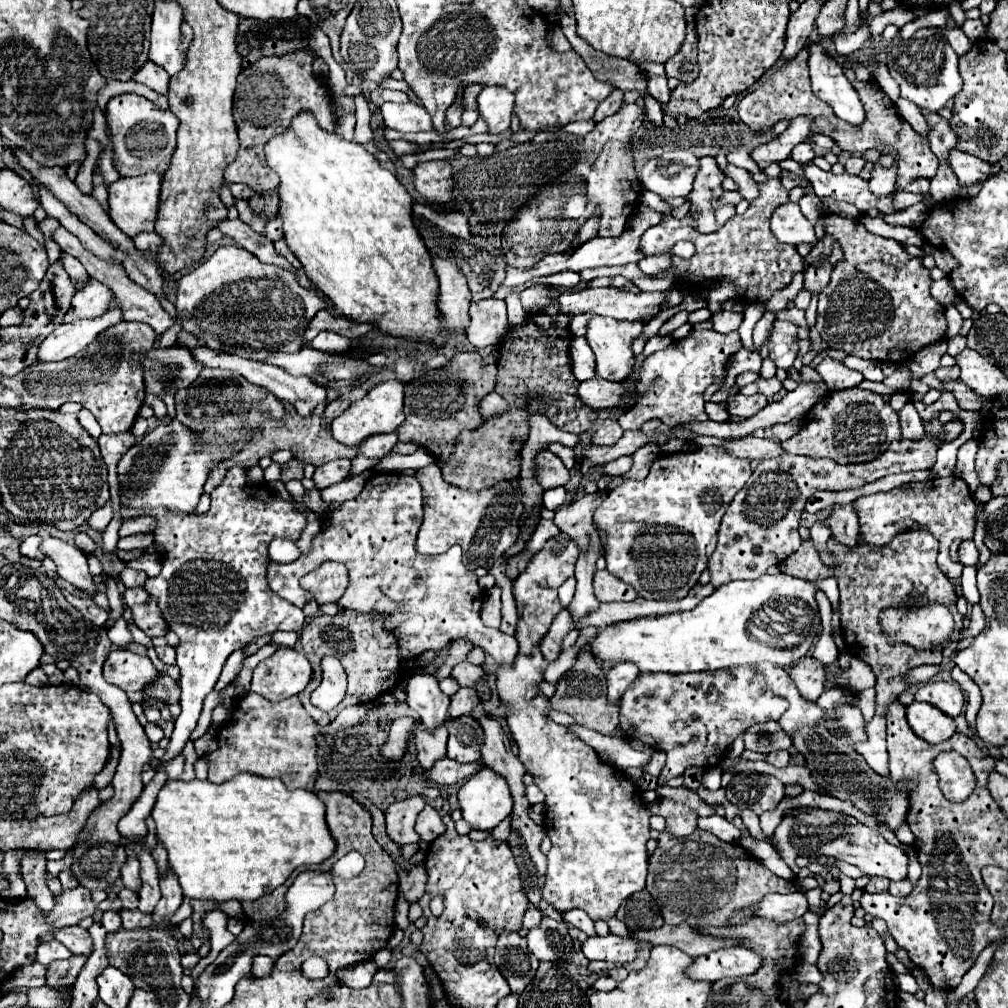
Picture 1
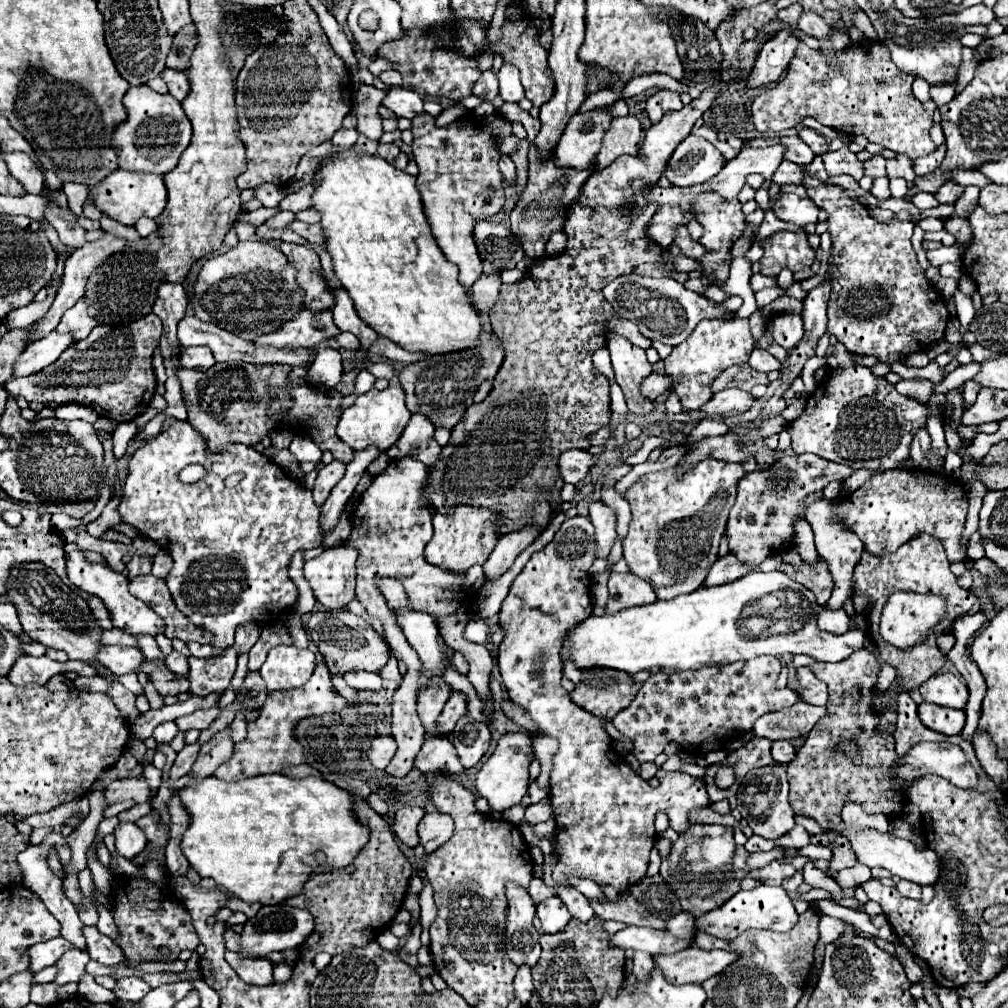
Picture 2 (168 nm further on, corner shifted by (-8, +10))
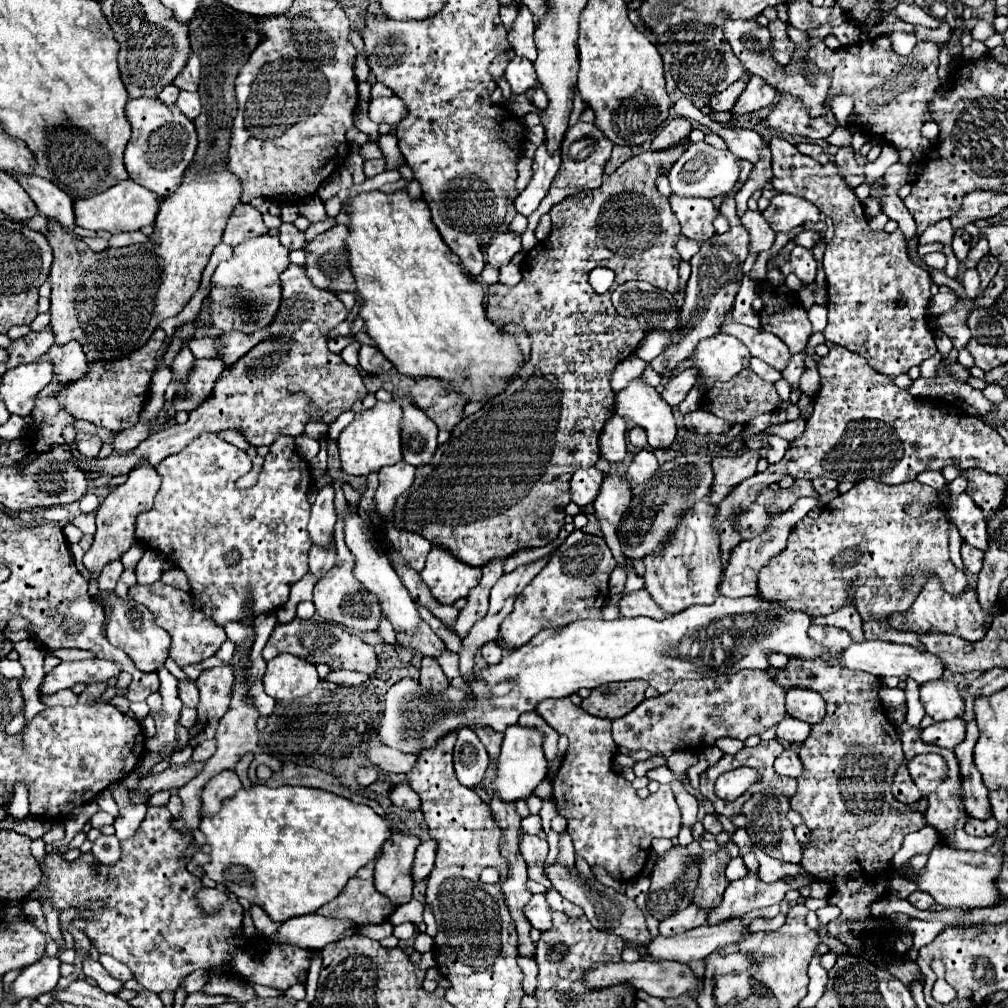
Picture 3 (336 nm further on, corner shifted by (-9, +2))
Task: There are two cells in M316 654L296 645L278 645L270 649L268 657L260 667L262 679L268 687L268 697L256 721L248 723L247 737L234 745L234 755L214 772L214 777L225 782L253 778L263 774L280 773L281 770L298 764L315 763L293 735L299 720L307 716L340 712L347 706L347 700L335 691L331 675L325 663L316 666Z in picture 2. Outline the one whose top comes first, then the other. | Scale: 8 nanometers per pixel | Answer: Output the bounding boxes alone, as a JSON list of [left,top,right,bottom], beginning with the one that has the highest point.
[[260,645,316,691],[214,663,347,782]]

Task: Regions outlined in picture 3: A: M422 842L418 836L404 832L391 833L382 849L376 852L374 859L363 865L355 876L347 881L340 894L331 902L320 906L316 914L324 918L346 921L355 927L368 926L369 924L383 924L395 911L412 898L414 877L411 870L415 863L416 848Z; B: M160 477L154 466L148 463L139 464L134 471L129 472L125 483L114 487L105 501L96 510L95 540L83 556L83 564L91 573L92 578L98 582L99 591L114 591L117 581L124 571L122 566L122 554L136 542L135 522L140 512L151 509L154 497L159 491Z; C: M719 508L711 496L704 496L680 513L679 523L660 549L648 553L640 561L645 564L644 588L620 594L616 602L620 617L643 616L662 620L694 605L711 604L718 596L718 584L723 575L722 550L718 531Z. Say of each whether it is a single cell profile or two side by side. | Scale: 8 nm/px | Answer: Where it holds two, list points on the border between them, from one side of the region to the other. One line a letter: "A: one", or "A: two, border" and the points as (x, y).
A: two, border (382, 849), (381, 855), (375, 861), (373, 882), (394, 903), (395, 907)
B: two, border (120, 559), (114, 559), (106, 563), (97, 573), (96, 578)
C: two, border (645, 587), (644, 589), (650, 597), (667, 614)

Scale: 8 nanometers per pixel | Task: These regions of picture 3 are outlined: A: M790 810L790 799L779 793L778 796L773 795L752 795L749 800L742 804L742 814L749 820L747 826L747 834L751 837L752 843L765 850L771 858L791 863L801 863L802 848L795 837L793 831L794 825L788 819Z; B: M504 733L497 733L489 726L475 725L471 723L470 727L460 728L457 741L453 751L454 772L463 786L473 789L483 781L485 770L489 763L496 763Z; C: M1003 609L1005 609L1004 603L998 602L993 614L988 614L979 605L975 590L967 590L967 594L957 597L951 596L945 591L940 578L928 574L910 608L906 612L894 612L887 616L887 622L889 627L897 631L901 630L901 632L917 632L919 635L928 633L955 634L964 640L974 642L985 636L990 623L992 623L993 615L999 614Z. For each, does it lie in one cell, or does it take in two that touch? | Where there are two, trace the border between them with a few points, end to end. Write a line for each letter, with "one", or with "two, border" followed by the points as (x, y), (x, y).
A: one
B: two, border (469, 727), (484, 745), (490, 761)
C: one

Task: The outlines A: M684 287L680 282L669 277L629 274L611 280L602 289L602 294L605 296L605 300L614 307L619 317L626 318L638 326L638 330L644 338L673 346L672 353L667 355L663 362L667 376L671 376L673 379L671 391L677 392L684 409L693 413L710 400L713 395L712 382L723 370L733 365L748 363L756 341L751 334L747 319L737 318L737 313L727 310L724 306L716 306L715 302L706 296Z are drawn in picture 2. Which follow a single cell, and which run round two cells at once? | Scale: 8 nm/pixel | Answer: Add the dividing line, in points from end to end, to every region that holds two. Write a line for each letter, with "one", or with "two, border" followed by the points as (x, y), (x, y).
A: two, border (736, 318), (728, 320), (704, 319), (683, 341), (673, 347)

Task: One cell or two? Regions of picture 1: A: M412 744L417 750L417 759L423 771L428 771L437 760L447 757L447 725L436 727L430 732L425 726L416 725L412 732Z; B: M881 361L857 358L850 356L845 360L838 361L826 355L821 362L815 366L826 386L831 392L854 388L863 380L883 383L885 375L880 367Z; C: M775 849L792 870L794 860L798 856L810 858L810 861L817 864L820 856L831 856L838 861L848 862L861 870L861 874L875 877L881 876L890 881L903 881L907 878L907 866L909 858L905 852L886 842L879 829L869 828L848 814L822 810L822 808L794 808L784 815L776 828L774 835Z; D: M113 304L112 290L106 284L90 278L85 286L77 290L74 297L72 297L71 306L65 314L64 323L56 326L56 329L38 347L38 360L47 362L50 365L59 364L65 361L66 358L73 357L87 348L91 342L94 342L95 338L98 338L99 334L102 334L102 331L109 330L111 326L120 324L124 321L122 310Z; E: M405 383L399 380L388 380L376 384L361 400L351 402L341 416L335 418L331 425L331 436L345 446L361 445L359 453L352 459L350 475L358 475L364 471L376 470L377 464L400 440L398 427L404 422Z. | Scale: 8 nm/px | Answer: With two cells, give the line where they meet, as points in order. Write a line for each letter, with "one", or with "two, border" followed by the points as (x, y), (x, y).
A: one
B: two, border (840, 361), (846, 366), (856, 369), (866, 378)
C: one
D: two, border (113, 305), (94, 317), (76, 318), (64, 323)
E: two, border (396, 431), (374, 433), (359, 443)

